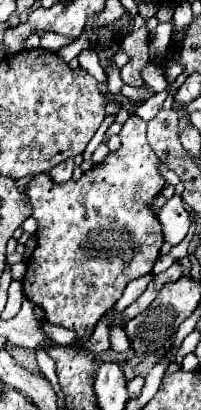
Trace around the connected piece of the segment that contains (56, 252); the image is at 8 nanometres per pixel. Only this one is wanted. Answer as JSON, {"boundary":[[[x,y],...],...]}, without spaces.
{"boundary":[[[130,116],[120,138],[122,146],[116,152],[110,152],[102,164],[84,172],[80,179],[54,184],[48,174],[38,174],[26,188],[32,204],[32,216],[38,220],[38,246],[28,260],[28,270],[22,280],[24,294],[46,312],[46,320],[50,324],[74,330],[80,342],[88,340],[92,328],[96,328],[98,320],[114,306],[116,300],[120,300],[130,280],[152,272],[164,242],[158,216],[150,204],[166,182],[158,174],[158,156],[146,140],[146,122],[138,116]]]}

